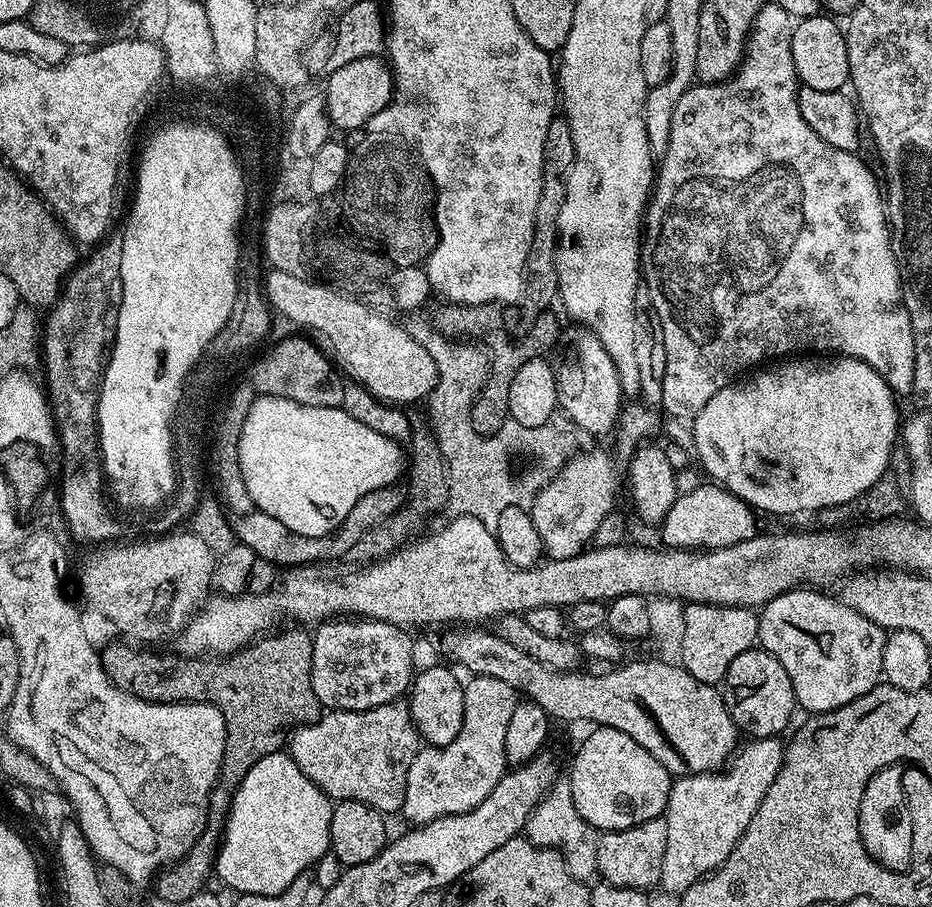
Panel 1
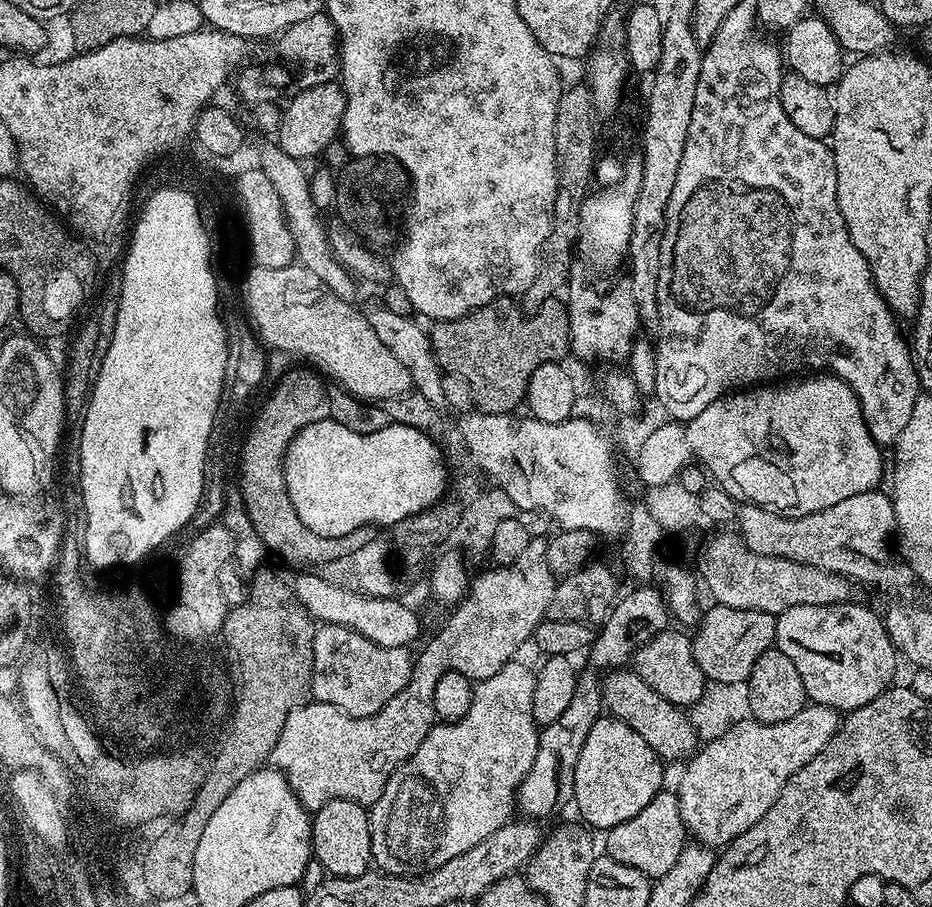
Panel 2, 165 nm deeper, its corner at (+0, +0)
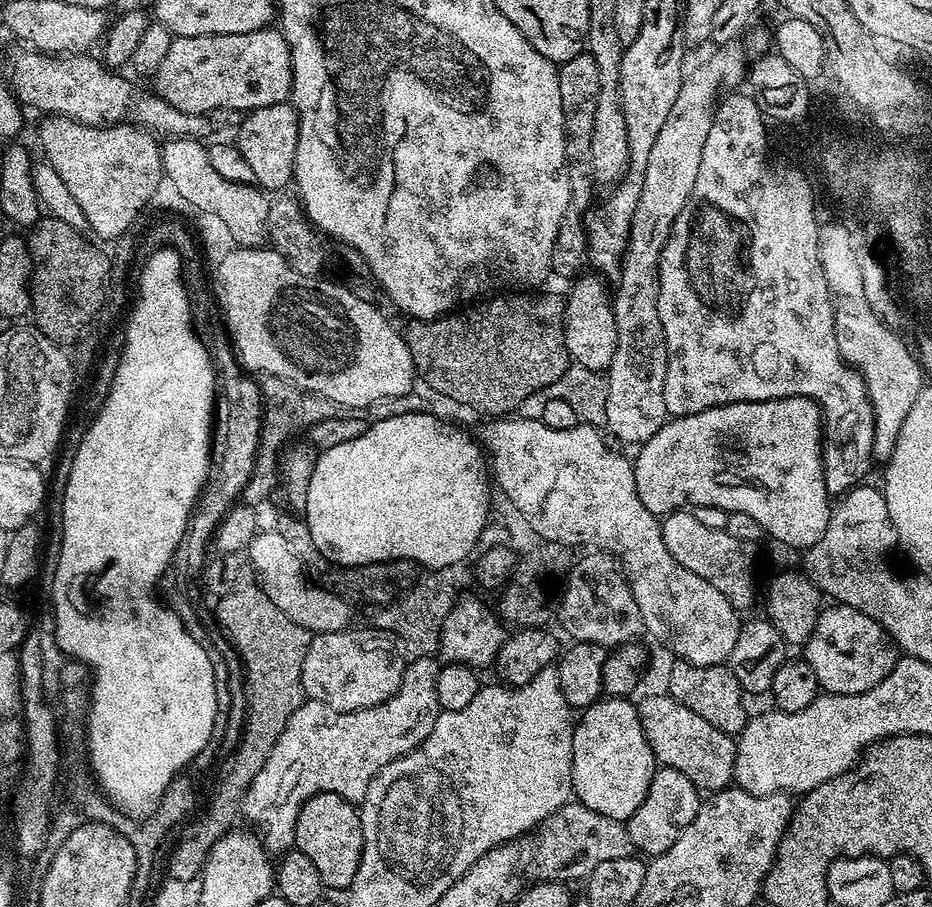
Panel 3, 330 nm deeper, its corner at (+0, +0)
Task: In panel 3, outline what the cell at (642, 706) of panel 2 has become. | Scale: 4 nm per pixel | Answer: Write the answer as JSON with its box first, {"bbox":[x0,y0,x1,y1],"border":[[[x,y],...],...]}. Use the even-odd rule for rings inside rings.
{"bbox":[638,694,736,794],"border":[[[669,694],[643,698],[638,707],[642,730],[646,734],[646,742],[650,742],[650,750],[656,756],[657,765],[686,774],[686,778],[690,778],[690,782],[694,782],[694,786],[704,794],[720,792],[733,783],[736,741],[731,735],[718,730]]]}

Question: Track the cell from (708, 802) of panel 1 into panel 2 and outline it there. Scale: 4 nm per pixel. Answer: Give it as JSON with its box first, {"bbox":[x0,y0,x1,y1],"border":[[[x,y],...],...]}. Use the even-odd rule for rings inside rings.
{"bbox":[678,703,841,850],"border":[[[809,703],[794,718],[786,718],[786,722],[764,724],[747,718],[721,737],[707,741],[683,765],[684,773],[680,776],[678,795],[687,835],[716,850],[750,830],[774,806],[782,786],[826,747],[841,723],[841,713],[835,708]]]}

